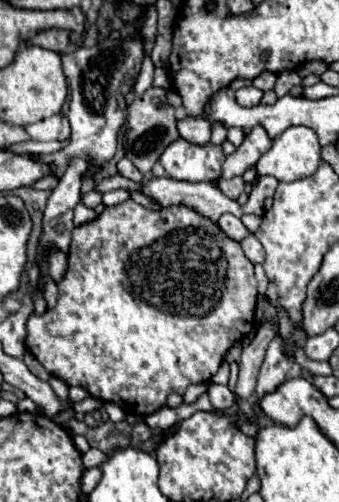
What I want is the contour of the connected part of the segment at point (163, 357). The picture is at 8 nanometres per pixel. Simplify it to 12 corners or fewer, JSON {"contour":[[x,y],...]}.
{"contour":[[193,209],[71,235],[27,349],[147,417],[253,329],[257,279]]}

